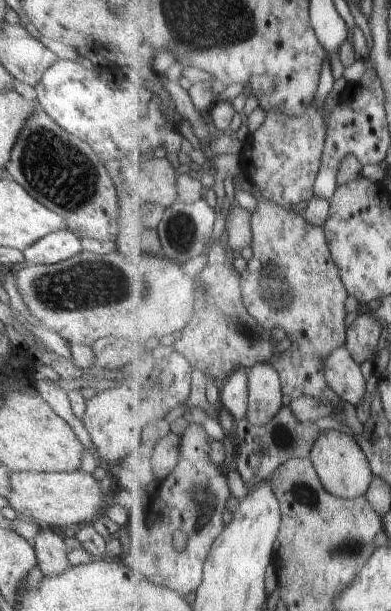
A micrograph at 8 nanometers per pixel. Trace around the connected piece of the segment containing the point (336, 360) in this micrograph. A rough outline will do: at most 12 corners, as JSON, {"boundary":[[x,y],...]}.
{"boundary":[[347,344],[326,360],[330,386],[358,406],[369,381]]}

